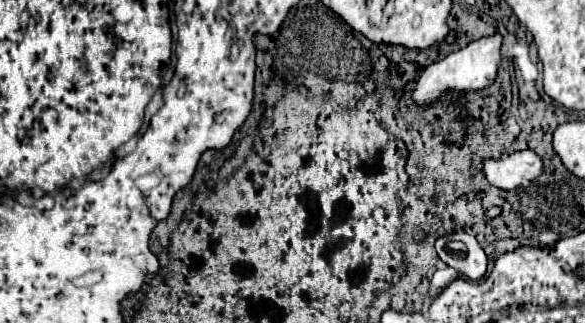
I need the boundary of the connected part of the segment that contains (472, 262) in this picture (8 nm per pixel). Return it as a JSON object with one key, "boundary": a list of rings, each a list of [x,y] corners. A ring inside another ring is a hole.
{"boundary":[[[466,232],[438,238],[436,252],[442,262],[456,268],[468,280],[480,280],[486,274],[488,258],[476,238]]]}

